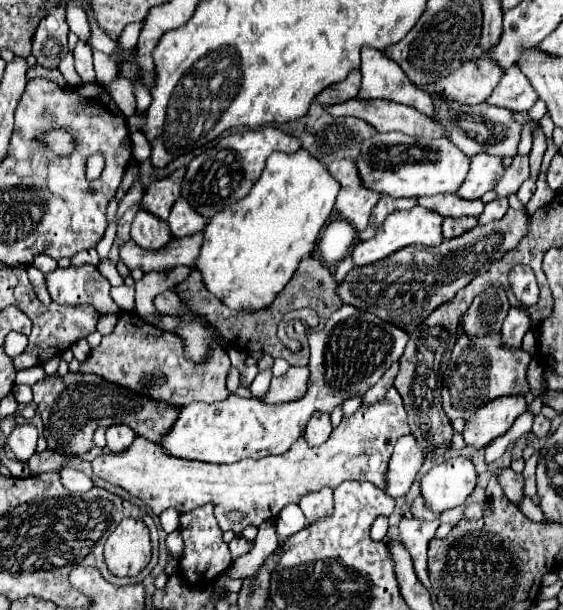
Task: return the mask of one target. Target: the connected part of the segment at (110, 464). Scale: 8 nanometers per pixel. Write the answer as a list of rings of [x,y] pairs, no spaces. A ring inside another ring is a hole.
[[[391,387],[383,401],[369,409],[359,409],[351,417],[343,419],[319,447],[309,447],[303,439],[299,439],[285,455],[269,455],[219,465],[169,457],[159,443],[137,437],[135,443],[121,453],[105,453],[95,457],[91,467],[103,481],[141,497],[155,511],[155,515],[161,515],[169,507],[177,509],[179,513],[187,513],[205,503],[213,503],[217,507],[217,521],[221,529],[233,529],[239,535],[245,525],[261,525],[267,519],[275,519],[285,503],[299,503],[307,491],[321,489],[323,485],[335,489],[347,479],[357,479],[371,481],[383,489],[393,443],[401,435],[409,435],[407,413],[401,395],[395,387]],[[231,511],[243,513],[243,519],[237,523],[231,521]]]

